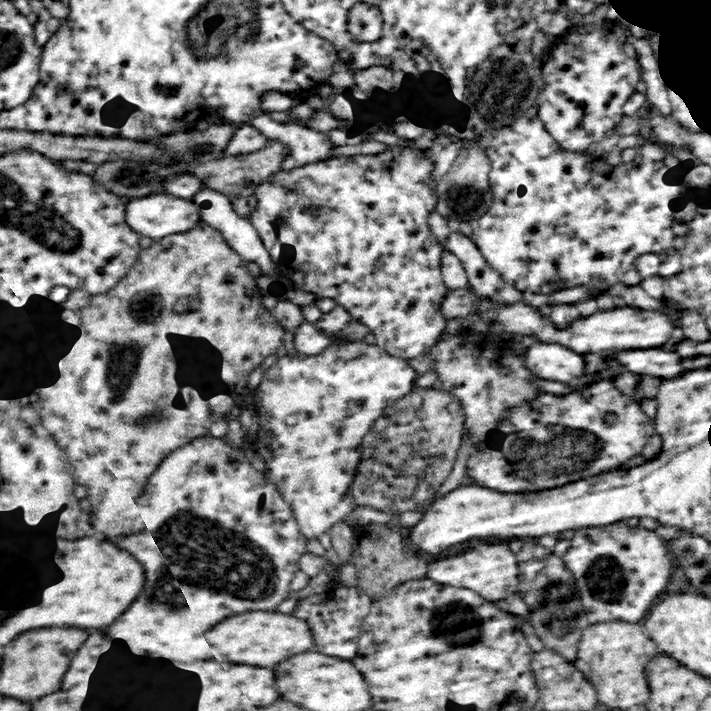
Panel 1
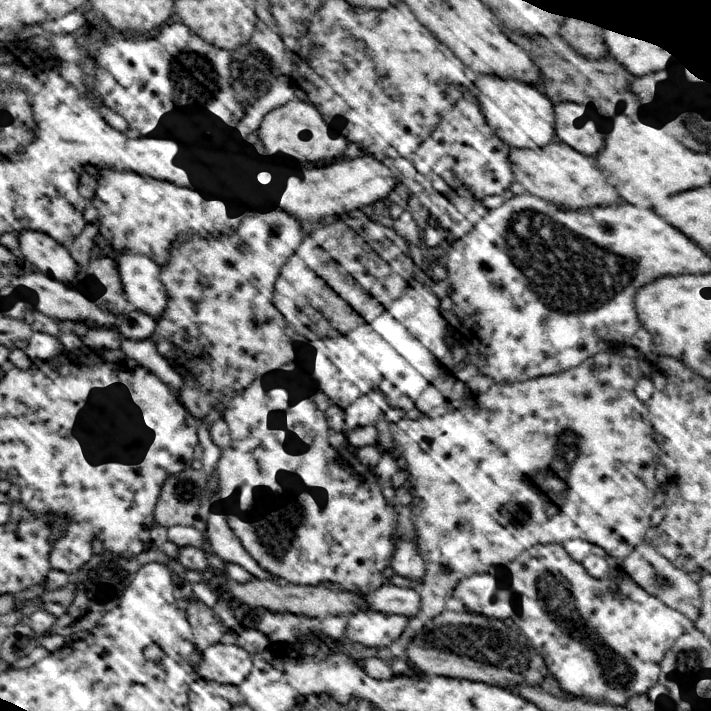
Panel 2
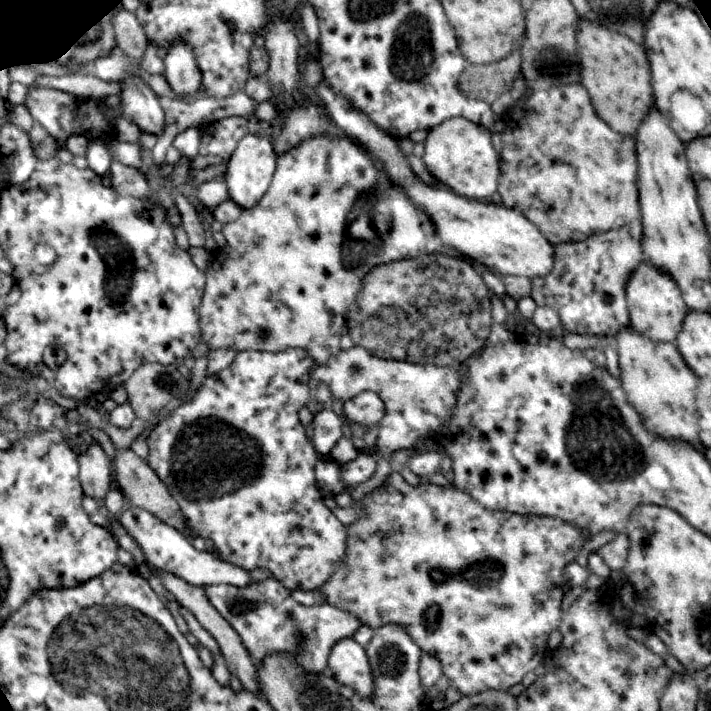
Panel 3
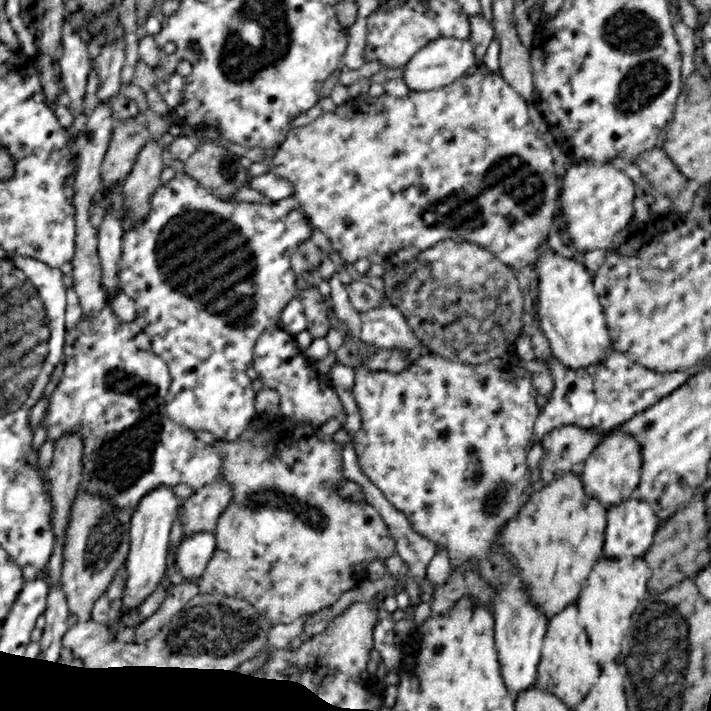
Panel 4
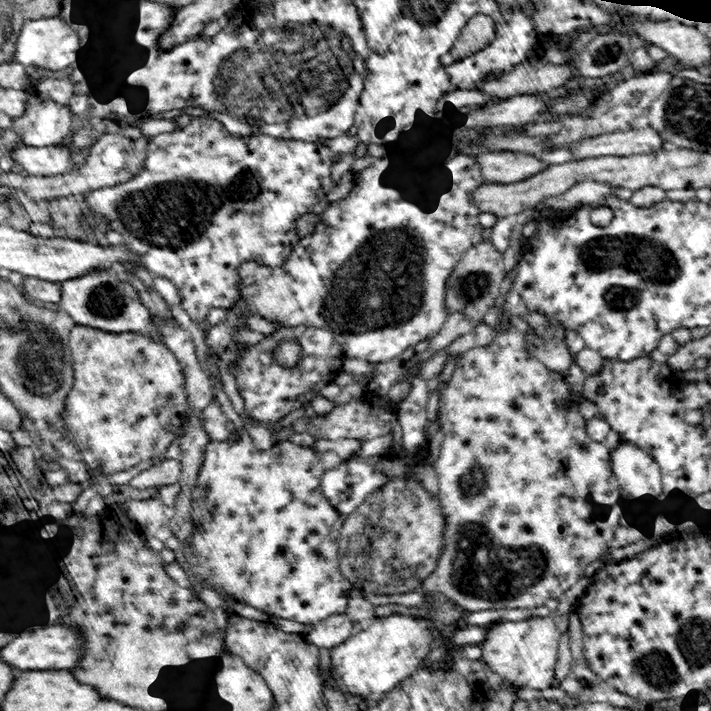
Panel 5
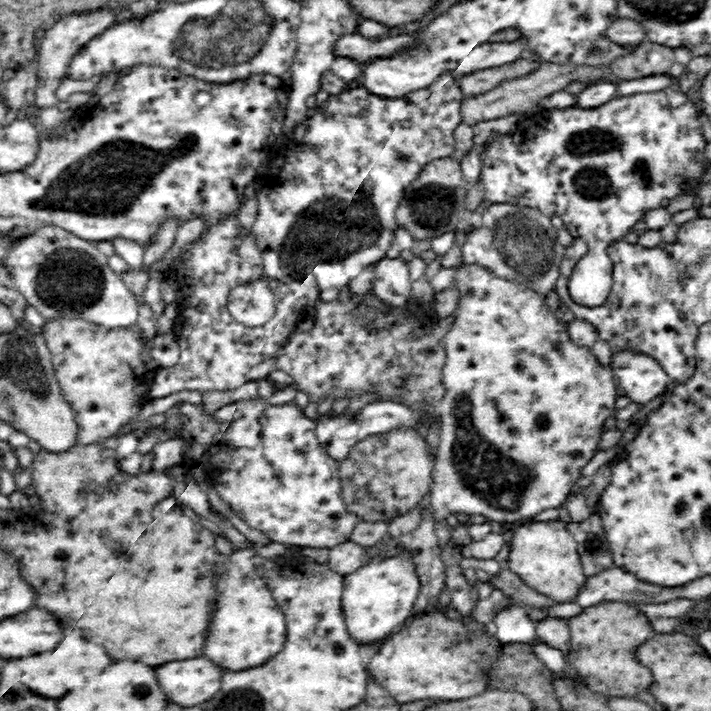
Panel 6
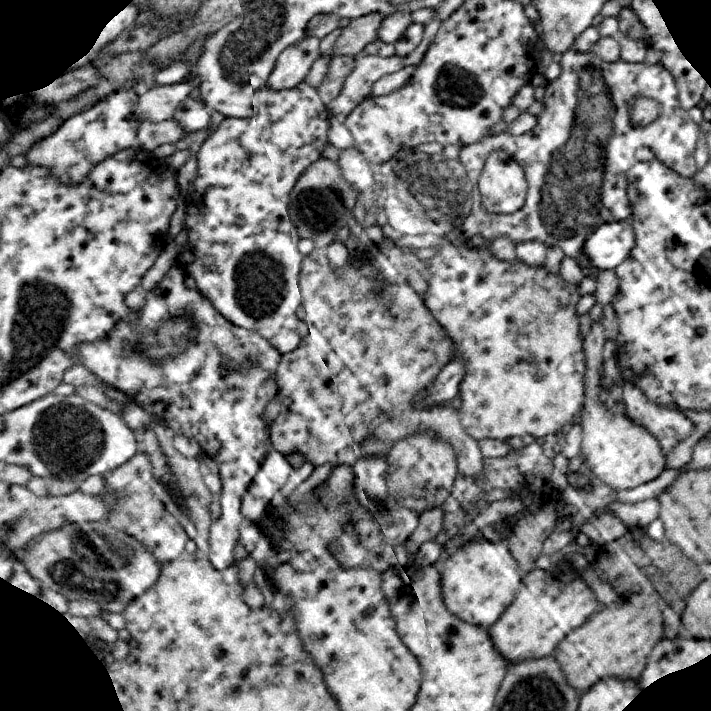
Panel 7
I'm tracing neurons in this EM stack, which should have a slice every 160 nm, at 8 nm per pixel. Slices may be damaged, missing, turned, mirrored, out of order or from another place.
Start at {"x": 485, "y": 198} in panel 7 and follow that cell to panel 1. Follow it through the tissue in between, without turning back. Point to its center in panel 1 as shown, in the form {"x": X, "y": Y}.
{"x": 559, "y": 218}

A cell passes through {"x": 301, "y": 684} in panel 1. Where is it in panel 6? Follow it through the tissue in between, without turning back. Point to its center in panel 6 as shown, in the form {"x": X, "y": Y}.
{"x": 249, "y": 626}

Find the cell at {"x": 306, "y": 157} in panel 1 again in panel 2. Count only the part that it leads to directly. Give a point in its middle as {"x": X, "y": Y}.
{"x": 226, "y": 545}

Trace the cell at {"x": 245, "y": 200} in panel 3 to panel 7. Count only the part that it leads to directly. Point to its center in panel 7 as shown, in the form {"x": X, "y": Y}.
{"x": 606, "y": 249}

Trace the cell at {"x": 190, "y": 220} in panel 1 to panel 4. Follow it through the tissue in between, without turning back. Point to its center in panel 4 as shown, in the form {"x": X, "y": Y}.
{"x": 150, "y": 532}

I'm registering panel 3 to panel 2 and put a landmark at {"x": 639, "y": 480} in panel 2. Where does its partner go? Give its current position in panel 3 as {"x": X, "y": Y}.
{"x": 529, "y": 642}

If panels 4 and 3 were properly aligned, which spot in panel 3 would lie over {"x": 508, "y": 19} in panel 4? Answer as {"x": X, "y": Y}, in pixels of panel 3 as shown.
{"x": 268, "y": 82}

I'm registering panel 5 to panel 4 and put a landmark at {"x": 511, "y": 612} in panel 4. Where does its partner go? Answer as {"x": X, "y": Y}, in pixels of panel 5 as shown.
{"x": 103, "y": 636}

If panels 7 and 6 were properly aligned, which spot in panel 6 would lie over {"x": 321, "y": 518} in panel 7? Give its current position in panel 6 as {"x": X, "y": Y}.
{"x": 267, "y": 453}

